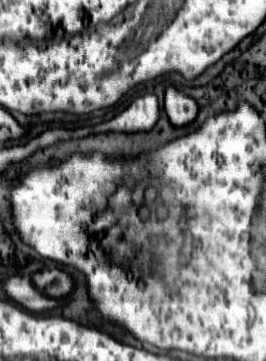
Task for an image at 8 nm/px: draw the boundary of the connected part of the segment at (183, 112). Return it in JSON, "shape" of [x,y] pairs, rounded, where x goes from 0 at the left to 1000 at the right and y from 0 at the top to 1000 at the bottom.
{"shape":[[[632,238],[624,244],[624,277],[617,277],[617,305],[654,349],[699,349],[714,343],[737,316],[744,316],[744,288],[729,271],[692,260],[684,249]]]}

